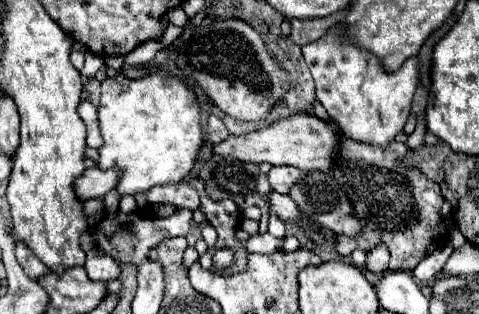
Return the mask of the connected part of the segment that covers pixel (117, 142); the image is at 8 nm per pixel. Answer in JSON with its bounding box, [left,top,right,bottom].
[98,72,204,196]

